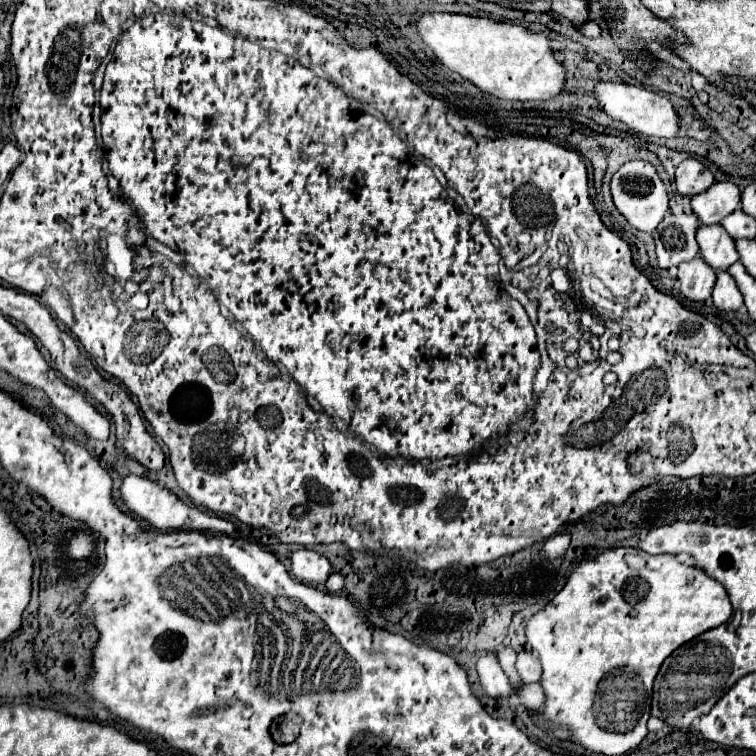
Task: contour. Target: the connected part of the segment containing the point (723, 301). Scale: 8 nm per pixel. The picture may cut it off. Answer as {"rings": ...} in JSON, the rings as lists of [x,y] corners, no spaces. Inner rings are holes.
{"rings":[[[727,272],[717,274],[717,282],[713,288],[713,306],[723,312],[735,312],[743,306],[743,296],[735,280]]]}

